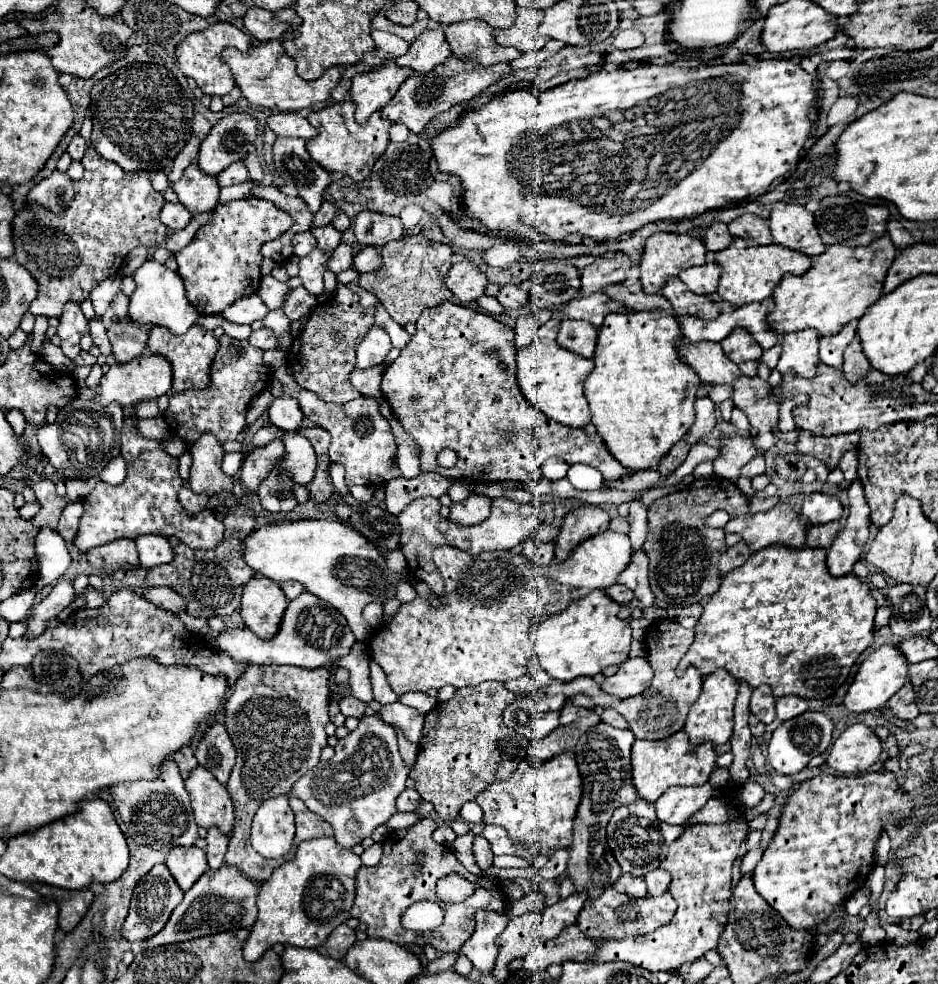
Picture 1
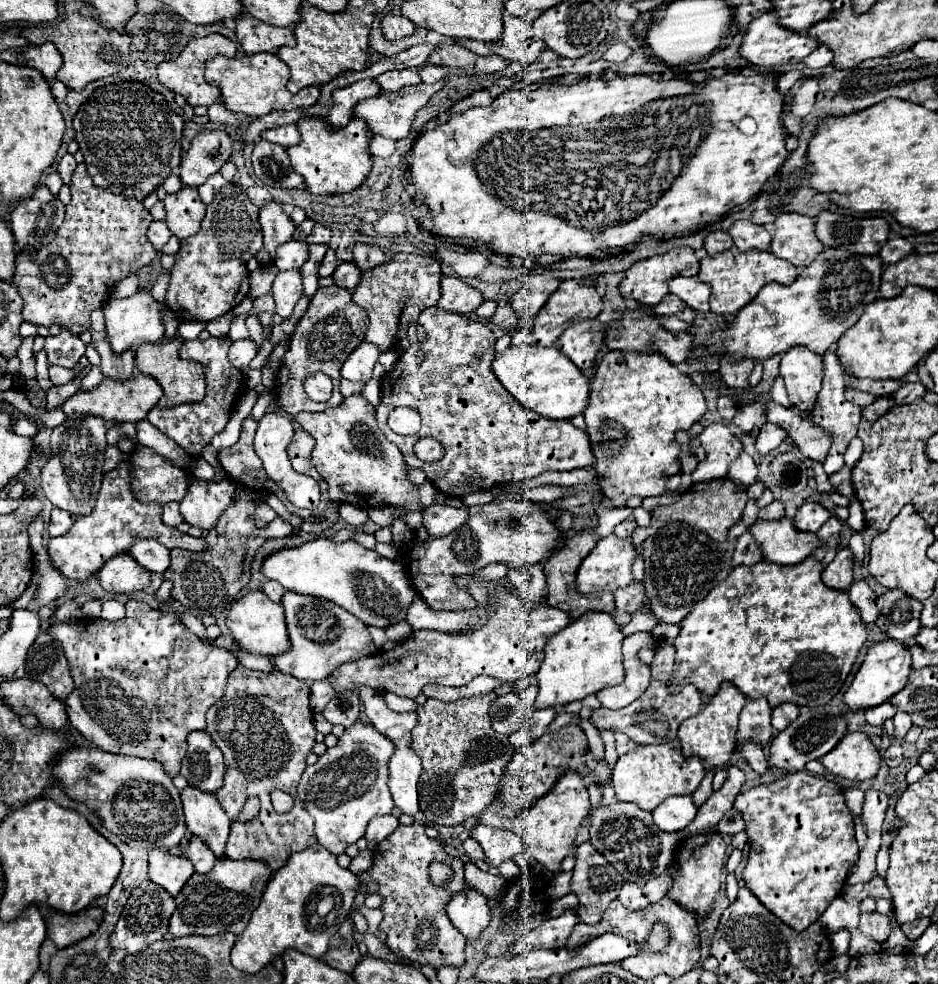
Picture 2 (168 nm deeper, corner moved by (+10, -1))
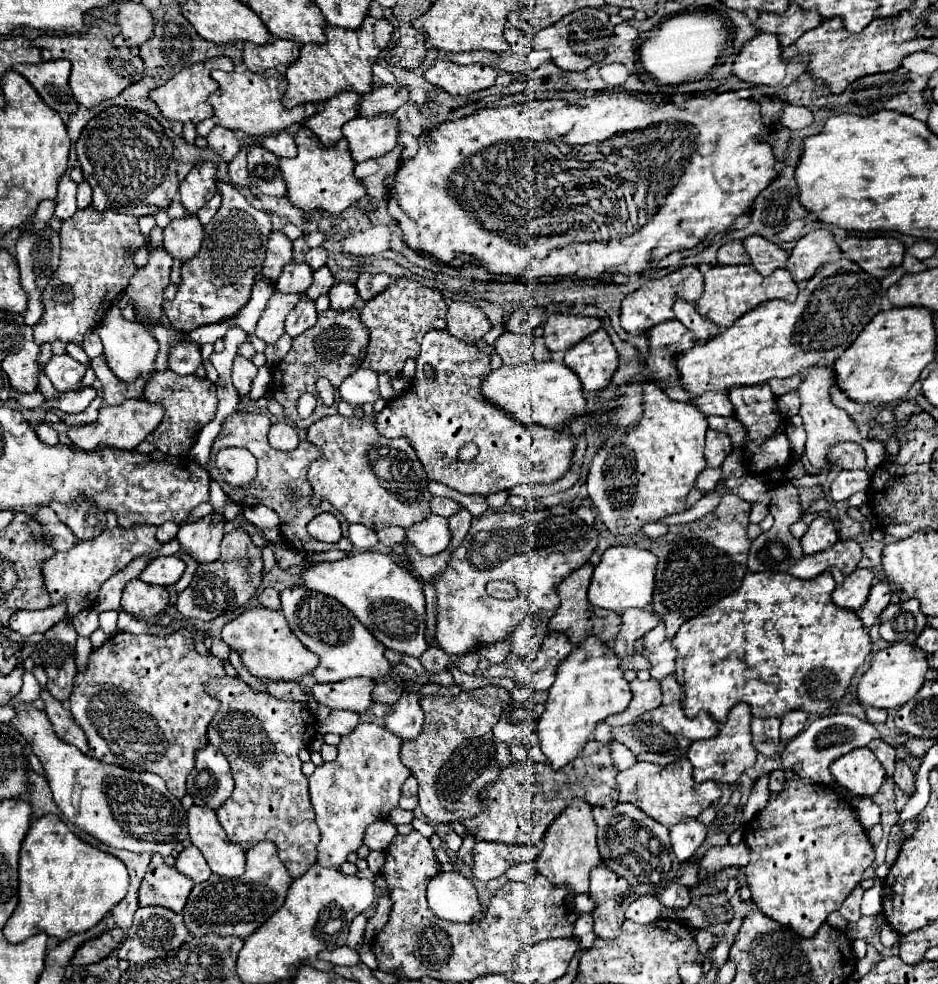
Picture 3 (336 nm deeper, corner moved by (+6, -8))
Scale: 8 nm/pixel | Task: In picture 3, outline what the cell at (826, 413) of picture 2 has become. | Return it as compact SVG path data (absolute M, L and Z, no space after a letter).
M839 471L837 479L831 483L831 499L845 501L857 491L865 491L869 487L869 475L865 471Z

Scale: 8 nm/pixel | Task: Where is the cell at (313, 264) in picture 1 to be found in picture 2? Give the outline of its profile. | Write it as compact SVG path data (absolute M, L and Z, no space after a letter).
M289 270L279 272L273 282L273 296L275 296L275 312L281 318L291 316L297 300L303 296L303 282L301 282L301 270Z

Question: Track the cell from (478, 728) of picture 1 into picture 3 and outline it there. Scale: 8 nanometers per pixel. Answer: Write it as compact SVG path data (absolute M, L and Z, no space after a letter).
M495 685L463 691L457 697L423 697L425 723L421 735L413 741L403 741L401 759L419 781L419 807L429 821L451 825L481 811L479 793L511 763L509 747L493 739L491 731L509 701L509 691Z

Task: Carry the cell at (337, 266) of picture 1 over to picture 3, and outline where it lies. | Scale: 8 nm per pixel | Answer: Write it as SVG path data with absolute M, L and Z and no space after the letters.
M321 267L313 273L313 283L311 287L305 291L305 297L309 297L309 301L317 301L319 295L327 295L329 289L335 285L333 275L329 273L327 267Z

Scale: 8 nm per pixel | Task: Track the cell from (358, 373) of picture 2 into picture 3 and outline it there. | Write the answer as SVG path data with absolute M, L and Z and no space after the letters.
M357 369L353 375L349 375L341 383L339 395L343 401L347 401L353 407L363 407L365 403L375 403L379 399L377 373L373 373L369 369Z

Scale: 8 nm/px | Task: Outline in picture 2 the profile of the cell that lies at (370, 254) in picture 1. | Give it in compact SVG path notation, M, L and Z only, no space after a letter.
M341 262L333 272L335 284L347 290L353 290L359 284L359 278L361 278L361 270L357 268L355 262Z

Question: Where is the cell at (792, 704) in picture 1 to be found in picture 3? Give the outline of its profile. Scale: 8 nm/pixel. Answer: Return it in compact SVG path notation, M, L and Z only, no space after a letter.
M791 711L783 717L781 723L781 741L789 741L797 737L807 725L807 713L805 711Z

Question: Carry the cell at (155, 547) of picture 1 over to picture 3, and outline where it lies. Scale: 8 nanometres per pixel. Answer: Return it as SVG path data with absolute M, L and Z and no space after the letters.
M159 557L147 565L147 569L139 575L139 579L149 585L171 587L181 579L185 567L187 567L185 561L179 557Z

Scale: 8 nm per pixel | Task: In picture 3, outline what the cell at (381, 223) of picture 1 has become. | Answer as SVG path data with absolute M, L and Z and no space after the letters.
M365 273L365 275L361 275L361 277L357 279L355 287L357 287L359 299L361 299L361 301L369 301L369 299L377 297L379 293L383 293L391 283L393 283L393 277L389 277L389 275L385 275L385 273L377 273L377 275Z

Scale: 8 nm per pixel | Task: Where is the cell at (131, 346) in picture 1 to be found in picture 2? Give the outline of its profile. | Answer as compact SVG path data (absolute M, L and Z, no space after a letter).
M95 340L93 346L97 348L101 356L101 370L109 378L127 380L133 376L135 370L135 352L129 348L129 352L121 352L121 356L113 354L113 348L109 348L107 340Z

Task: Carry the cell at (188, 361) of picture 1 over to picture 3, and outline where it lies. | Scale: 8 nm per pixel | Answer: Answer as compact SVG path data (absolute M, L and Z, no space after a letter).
M157 371L153 375L153 379L147 381L145 385L145 401L149 403L159 403L163 409L165 409L165 417L161 421L161 425L153 431L151 439L153 439L153 445L169 455L169 457L175 457L175 455L187 455L195 443L195 437L197 433L203 429L203 425L207 425L215 413L217 413L217 393L215 393L215 385L209 383L207 379L197 379L193 375L187 375L187 377L181 377L173 371Z

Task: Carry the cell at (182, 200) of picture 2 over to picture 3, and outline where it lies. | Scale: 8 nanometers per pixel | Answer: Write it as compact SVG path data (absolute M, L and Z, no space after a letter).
M185 215L181 219L173 219L165 227L163 247L181 263L187 263L193 255L197 255L203 241L203 225L197 221L195 215Z

